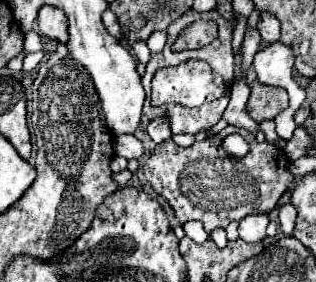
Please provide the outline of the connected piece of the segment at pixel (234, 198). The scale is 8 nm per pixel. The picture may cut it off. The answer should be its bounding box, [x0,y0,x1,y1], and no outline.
[142,126,294,232]

